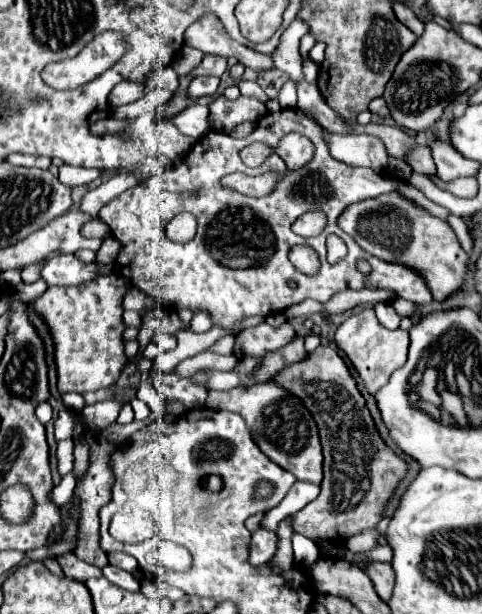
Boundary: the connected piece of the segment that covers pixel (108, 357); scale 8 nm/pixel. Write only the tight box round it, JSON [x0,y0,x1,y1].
[36,274,130,392]

